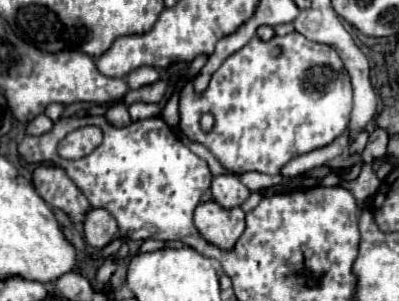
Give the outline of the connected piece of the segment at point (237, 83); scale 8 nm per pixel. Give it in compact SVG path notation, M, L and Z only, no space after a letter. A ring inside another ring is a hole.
M290 33L284 37L272 37L270 41L260 41L254 37L240 51L230 55L222 67L212 75L208 89L196 95L194 89L180 89L180 129L194 141L206 145L218 161L232 173L258 171L266 175L276 175L284 163L292 157L308 153L312 149L332 143L344 133L352 111L352 85L348 71L340 55L322 43L308 41L300 33ZM280 47L280 55L272 55L272 49ZM204 113L214 115L214 127L206 133L200 127L200 117Z

